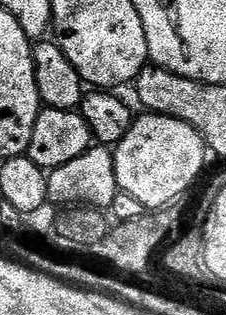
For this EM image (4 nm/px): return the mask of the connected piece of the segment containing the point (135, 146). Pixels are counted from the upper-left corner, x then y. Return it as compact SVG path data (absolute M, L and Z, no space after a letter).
M152 112L139 115L135 119L128 134L124 134L122 141L113 149L113 154L119 192L136 198L136 202L140 202L143 209L153 210L185 197L185 192L197 182L198 175L206 164L208 149L202 141L202 136L192 126L188 126L188 122L180 122L171 116L161 116Z

